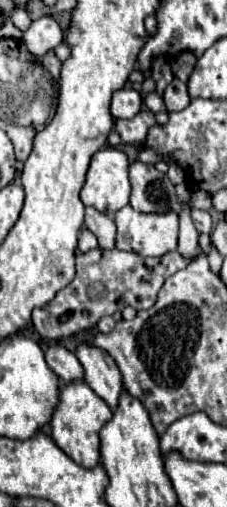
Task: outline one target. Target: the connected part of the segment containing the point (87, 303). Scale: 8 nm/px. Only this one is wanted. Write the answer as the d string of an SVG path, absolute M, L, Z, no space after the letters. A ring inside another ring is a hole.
M93 249L77 255L77 275L63 287L43 309L35 309L31 315L33 329L47 341L63 341L77 333L89 331L105 315L123 311L127 305L133 309L149 309L157 301L157 293L165 279L175 271L185 269L193 259L183 257L179 251L165 253L163 257L141 257L131 251L119 249Z

